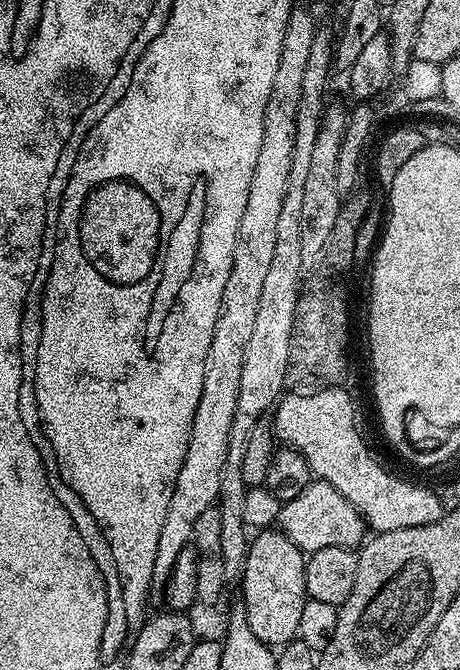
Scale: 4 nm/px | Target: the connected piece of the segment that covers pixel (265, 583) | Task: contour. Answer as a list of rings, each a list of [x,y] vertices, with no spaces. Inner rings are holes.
[[[260,530],[251,537],[242,577],[246,620],[256,637],[269,646],[283,646],[299,637],[302,606],[309,599],[304,577],[305,553],[279,530]]]

